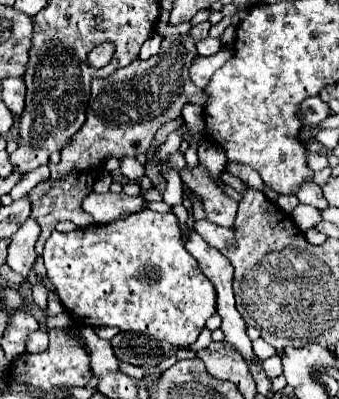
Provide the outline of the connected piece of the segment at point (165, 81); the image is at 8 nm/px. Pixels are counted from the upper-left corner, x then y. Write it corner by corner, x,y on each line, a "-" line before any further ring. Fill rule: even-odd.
203,21
183,37
165,37
161,51
145,61
133,59
127,67
113,71
105,79
93,79
87,109
87,121
77,131
77,137
61,151
57,165
49,165
51,177
29,193
31,215
41,225
37,255
43,255
43,245
55,231
59,221
73,221
77,227
91,227
95,221
81,209
81,201
93,191
99,167
107,157
125,157
147,153
161,125
181,115
183,105
195,103
205,107
207,93
199,91
189,79
189,67
197,55
195,41
207,37
209,23

